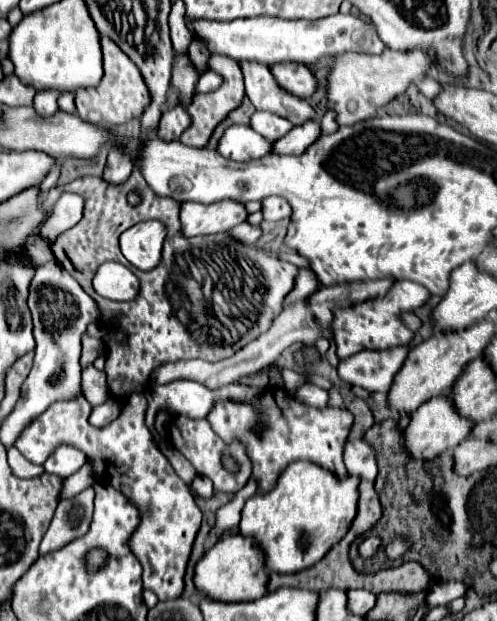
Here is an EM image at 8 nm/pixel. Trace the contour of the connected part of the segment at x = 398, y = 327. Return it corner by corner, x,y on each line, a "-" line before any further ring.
398,281
384,297
368,299
364,303
352,305
348,309
336,309
332,311
332,327
336,337
336,353
338,359
348,359
354,353
360,353
364,349
388,349
396,345
406,345
412,341
414,333
402,323
402,313
410,313
414,309
423,306
430,299
430,293
424,285
413,281

